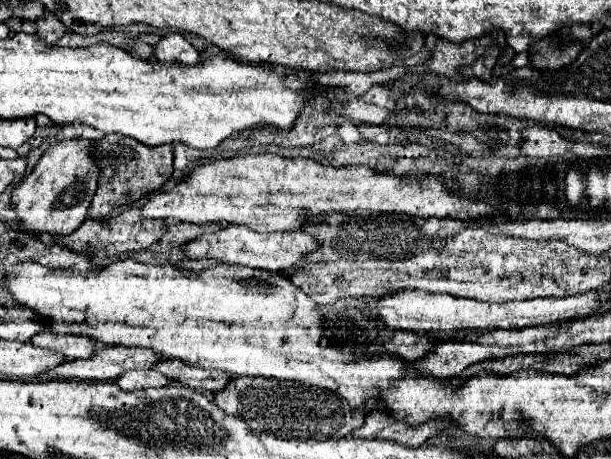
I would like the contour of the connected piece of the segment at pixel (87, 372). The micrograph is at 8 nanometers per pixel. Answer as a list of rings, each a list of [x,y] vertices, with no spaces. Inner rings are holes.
[[[111,346],[111,348],[99,348],[93,358],[71,360],[67,364],[61,364],[61,368],[53,368],[51,374],[55,374],[61,380],[85,380],[85,382],[95,382],[97,380],[97,382],[105,382],[105,380],[117,380],[119,376],[123,376],[127,370],[133,370],[133,368],[153,368],[161,360],[165,360],[161,354],[149,352],[147,348],[125,348],[125,346],[117,348],[117,346]]]

